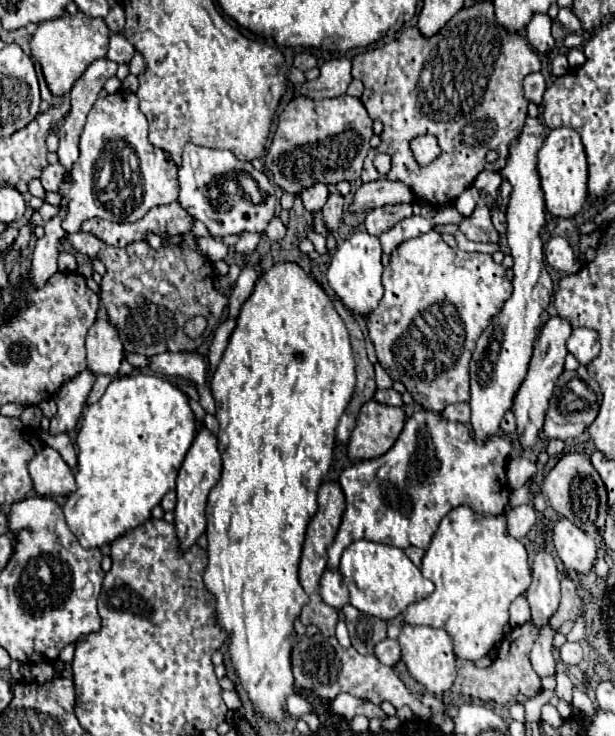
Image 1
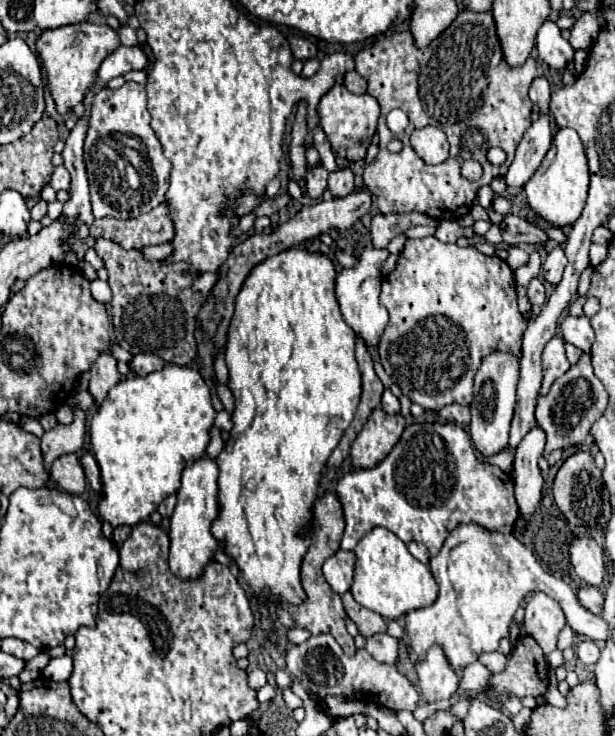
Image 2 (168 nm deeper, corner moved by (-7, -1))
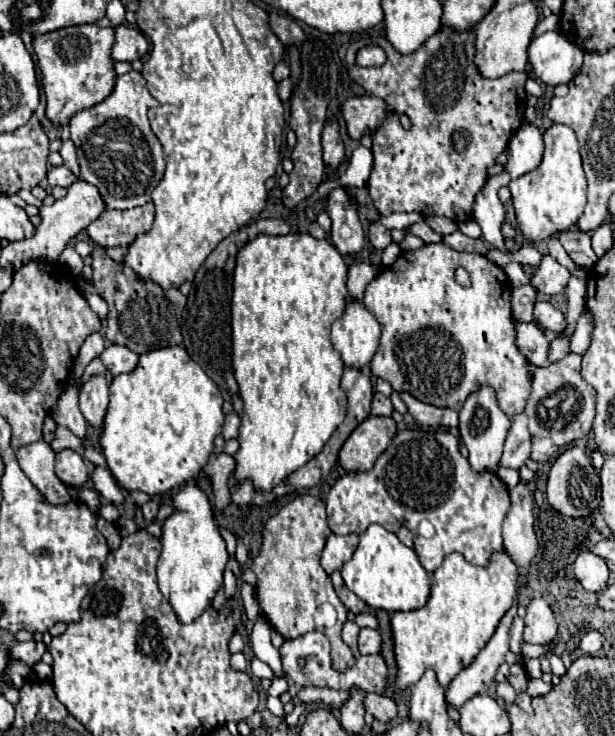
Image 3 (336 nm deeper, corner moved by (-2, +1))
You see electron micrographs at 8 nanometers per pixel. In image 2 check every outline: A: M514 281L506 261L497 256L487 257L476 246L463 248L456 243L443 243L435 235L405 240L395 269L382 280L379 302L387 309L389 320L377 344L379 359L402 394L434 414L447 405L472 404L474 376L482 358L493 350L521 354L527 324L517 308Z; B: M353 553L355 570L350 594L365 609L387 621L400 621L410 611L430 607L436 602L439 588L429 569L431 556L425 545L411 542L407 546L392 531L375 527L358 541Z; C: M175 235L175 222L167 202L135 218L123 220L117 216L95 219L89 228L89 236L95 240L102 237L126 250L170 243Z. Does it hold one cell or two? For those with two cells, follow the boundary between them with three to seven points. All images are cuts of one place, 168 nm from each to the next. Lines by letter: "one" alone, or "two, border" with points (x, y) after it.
A: one
B: two, border (407, 546), (407, 549), (414, 556), (428, 566)
C: one

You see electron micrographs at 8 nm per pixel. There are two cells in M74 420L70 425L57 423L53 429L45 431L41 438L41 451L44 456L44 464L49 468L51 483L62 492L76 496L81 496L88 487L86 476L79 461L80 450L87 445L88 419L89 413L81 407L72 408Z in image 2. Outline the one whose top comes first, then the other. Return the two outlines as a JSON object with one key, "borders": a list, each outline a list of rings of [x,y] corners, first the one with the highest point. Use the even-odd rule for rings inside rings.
{"borders":[[[[75,406],[72,408],[72,413],[74,413],[74,420],[70,425],[65,425],[62,423],[57,423],[53,429],[45,431],[44,436],[41,438],[41,451],[44,456],[44,464],[46,468],[49,468],[54,462],[54,460],[61,455],[66,455],[68,453],[80,453],[80,450],[87,445],[87,437],[85,436],[88,432],[88,419],[89,413],[82,409],[81,407]]],[[[79,453],[61,455],[49,467],[51,483],[62,492],[81,496],[88,487]]]]}

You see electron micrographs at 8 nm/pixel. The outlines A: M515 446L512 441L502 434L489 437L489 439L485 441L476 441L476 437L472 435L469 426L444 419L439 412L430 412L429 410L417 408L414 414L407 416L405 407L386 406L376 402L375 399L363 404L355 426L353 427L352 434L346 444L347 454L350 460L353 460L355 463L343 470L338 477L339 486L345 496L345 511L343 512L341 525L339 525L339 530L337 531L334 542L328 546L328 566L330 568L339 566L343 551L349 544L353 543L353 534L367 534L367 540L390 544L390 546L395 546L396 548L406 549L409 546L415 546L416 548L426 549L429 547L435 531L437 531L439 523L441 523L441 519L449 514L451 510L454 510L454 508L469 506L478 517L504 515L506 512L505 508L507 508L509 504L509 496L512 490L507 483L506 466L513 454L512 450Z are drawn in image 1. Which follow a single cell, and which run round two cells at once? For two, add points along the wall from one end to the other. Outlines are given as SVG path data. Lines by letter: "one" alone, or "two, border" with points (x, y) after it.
A: two, border (407, 416), (402, 429), (390, 448), (381, 455), (355, 462)

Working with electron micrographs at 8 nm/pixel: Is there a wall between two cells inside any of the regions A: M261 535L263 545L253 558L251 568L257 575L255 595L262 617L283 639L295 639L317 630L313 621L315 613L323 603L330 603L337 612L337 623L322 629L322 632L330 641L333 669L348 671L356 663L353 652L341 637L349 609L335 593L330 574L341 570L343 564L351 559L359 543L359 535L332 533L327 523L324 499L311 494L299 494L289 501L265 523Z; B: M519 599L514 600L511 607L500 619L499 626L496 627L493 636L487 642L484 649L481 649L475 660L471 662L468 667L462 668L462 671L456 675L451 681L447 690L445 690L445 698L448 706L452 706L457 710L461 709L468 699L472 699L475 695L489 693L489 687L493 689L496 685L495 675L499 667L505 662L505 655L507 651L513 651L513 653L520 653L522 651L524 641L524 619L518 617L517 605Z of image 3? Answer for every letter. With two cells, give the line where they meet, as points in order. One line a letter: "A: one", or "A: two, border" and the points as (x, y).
A: two, border (331, 531), (326, 537), (319, 557), (321, 566), (329, 574)
B: two, border (517, 615), (509, 628), (510, 650)

